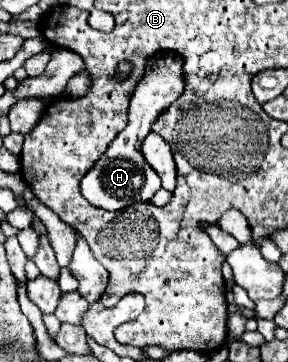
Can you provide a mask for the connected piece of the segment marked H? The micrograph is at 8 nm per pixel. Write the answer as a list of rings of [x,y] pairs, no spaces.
[[[173,54],[157,56],[151,62],[153,64],[147,66],[147,72],[141,84],[137,84],[133,92],[127,128],[119,132],[117,138],[109,144],[117,148],[107,148],[107,152],[97,160],[97,164],[81,180],[81,192],[85,200],[107,212],[123,210],[135,202],[151,202],[155,192],[161,190],[161,180],[157,172],[153,172],[153,168],[147,164],[141,152],[141,146],[145,136],[151,132],[153,120],[163,112],[163,108],[167,108],[173,100],[177,100],[179,92],[183,90],[183,72],[181,72],[181,58]]]

